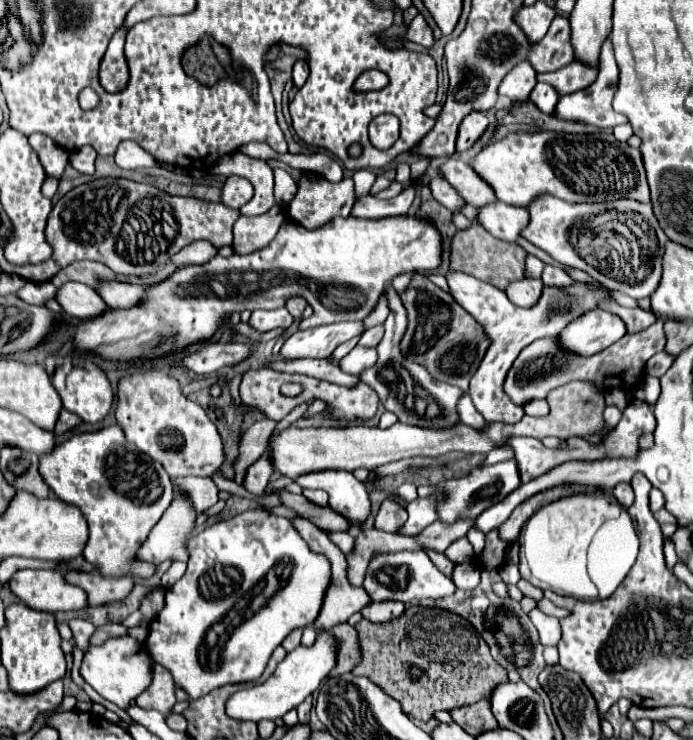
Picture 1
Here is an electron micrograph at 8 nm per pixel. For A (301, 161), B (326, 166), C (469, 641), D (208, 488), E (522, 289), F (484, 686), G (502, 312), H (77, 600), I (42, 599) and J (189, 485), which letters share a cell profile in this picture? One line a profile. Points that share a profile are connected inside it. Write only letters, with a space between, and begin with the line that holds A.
A B
C F
D J
E
G
H I

